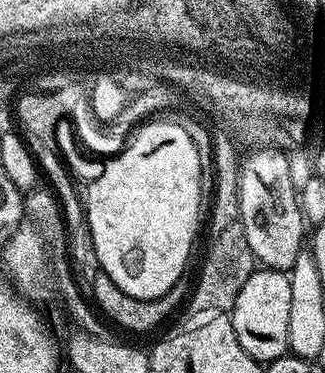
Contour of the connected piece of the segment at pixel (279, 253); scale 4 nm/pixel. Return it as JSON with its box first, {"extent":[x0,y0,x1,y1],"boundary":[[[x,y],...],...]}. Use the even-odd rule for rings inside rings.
{"extent":[238,147,304,271],"boundary":[[[278,147],[260,148],[247,157],[250,158],[241,162],[238,171],[238,215],[244,235],[248,235],[248,247],[252,247],[255,262],[265,268],[290,271],[304,251],[302,208],[289,179],[290,157],[282,154]]]}

